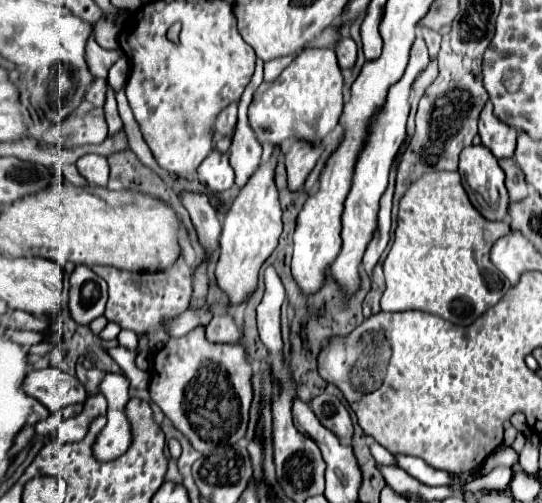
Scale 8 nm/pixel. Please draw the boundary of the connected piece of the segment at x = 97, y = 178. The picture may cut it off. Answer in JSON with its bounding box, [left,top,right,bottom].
[77,155,109,187]

